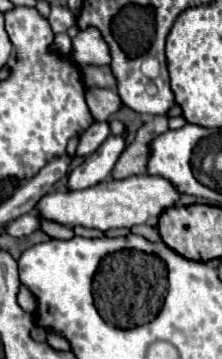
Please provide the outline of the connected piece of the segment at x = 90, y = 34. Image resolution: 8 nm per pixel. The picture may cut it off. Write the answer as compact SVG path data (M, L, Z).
M88 28L88 30L78 32L78 36L72 40L72 48L74 48L72 58L80 68L88 66L88 64L94 64L94 66L110 64L108 46L96 28Z

